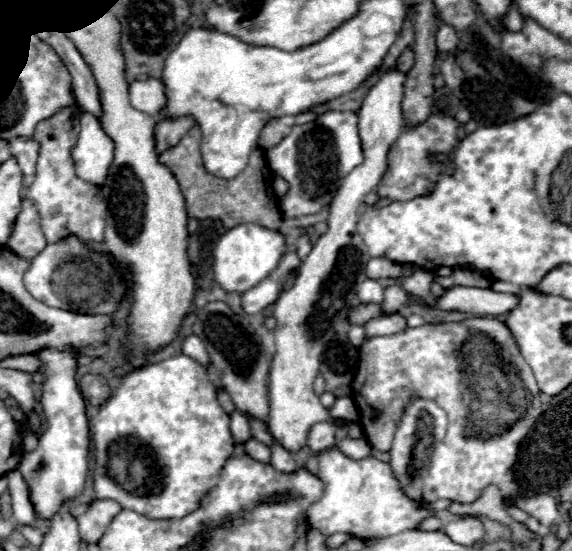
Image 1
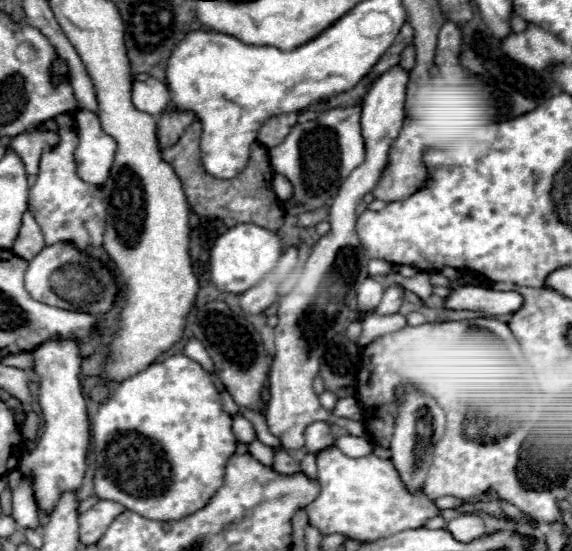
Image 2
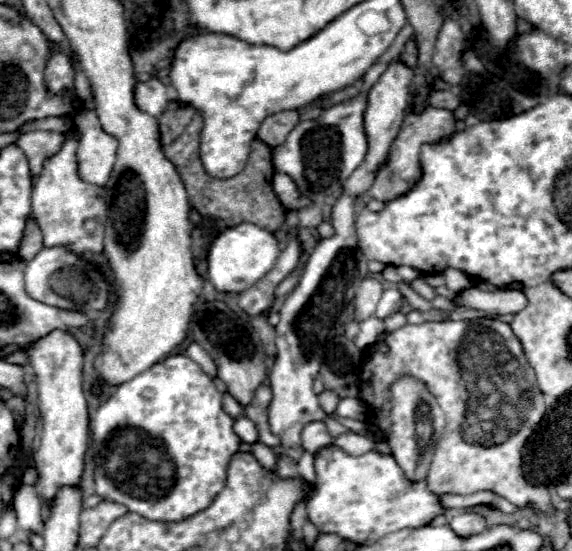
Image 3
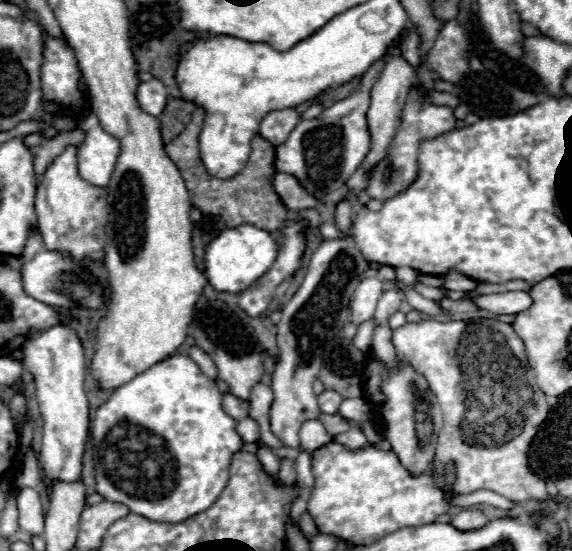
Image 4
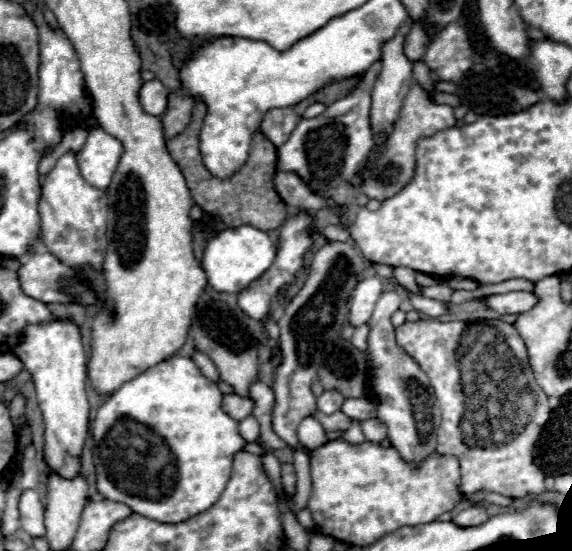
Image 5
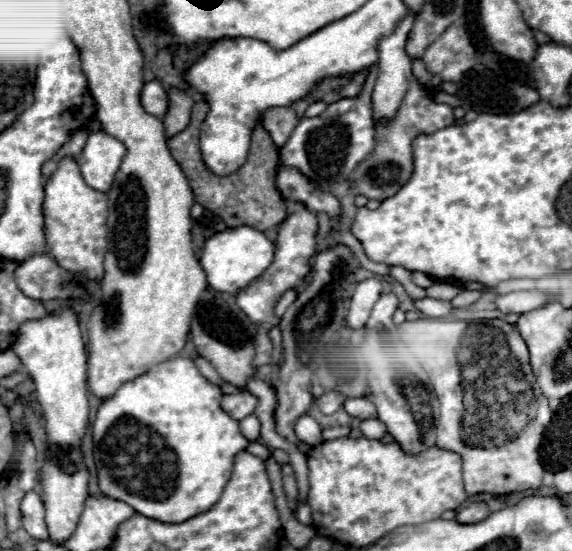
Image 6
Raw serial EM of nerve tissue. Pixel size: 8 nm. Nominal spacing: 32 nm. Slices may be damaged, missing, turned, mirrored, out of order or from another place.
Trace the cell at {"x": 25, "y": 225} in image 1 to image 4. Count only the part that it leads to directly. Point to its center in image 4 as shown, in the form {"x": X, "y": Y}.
{"x": 34, "y": 246}

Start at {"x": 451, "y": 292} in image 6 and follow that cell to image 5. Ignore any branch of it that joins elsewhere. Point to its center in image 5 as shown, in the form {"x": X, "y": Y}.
{"x": 442, "y": 292}

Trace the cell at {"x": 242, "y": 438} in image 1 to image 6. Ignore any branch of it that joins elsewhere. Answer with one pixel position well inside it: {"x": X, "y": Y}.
{"x": 251, "y": 427}

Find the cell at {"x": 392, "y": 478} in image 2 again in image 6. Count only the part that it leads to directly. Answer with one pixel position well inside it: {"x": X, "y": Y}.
{"x": 360, "y": 490}

